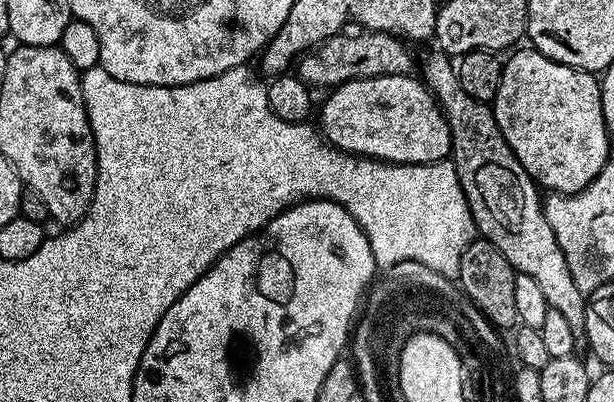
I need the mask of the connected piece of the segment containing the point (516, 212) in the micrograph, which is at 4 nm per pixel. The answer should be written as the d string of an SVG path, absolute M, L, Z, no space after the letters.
M437 47L431 49L431 53L420 57L420 69L422 65L420 80L438 101L446 122L450 124L452 164L458 173L460 187L464 191L470 208L473 228L477 232L479 229L482 232L479 234L496 246L500 255L504 255L504 259L508 259L508 263L515 273L532 275L532 279L536 279L544 299L548 299L550 309L560 311L560 315L564 315L564 319L568 319L568 323L572 323L575 331L584 330L588 297L587 294L580 291L580 287L576 287L576 279L572 279L572 271L568 271L568 259L564 259L564 251L560 247L560 243L556 243L556 235L546 218L543 198L541 196L538 198L539 186L535 185L534 180L528 175L528 171L524 171L524 167L520 163L520 159L516 159L512 147L508 147L494 118L493 108L487 102L472 99L472 95L468 95L468 91L464 91L464 87L460 87L455 62L441 49Z

